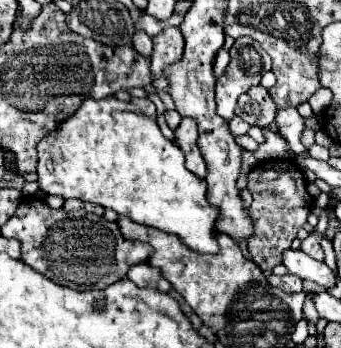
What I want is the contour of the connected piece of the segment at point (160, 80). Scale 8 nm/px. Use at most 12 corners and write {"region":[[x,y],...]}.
{"region":[[167,27],[153,37],[153,87],[167,91],[161,69],[183,55],[179,27]]}

